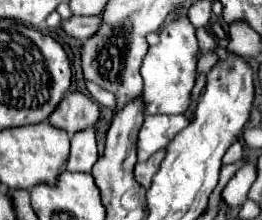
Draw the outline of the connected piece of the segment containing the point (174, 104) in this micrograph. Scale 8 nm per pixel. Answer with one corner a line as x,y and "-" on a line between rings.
180,17
178,21
172,21
168,27
164,27
160,31
160,43
148,49
140,67
144,79
144,117
158,113
186,113
190,103
190,91
196,79
198,41
194,33
196,29
192,27
192,23
186,17

